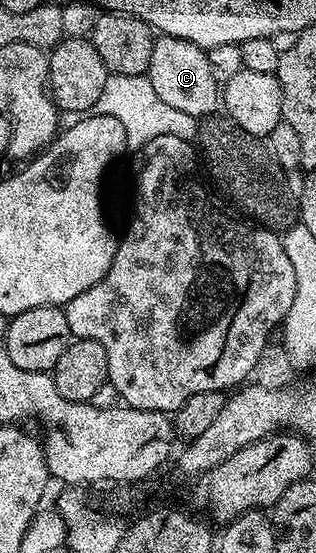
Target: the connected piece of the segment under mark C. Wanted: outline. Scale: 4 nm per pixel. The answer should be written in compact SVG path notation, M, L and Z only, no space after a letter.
M159 34L153 44L153 56L149 56L145 76L153 84L153 92L157 92L157 96L177 112L189 112L189 116L202 120L220 109L221 86L209 68L207 50L189 40Z

